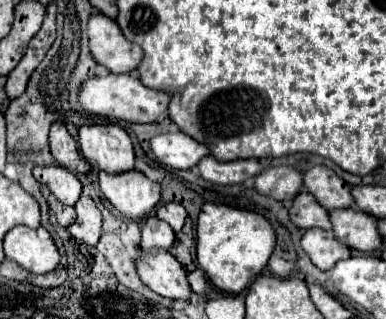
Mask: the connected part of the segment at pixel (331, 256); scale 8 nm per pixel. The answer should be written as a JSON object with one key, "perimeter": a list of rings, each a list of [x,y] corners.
{"perimeter":[[[320,228],[306,230],[300,240],[300,246],[308,254],[312,264],[320,270],[330,270],[336,262],[350,258],[350,250],[340,244],[332,232]]]}

